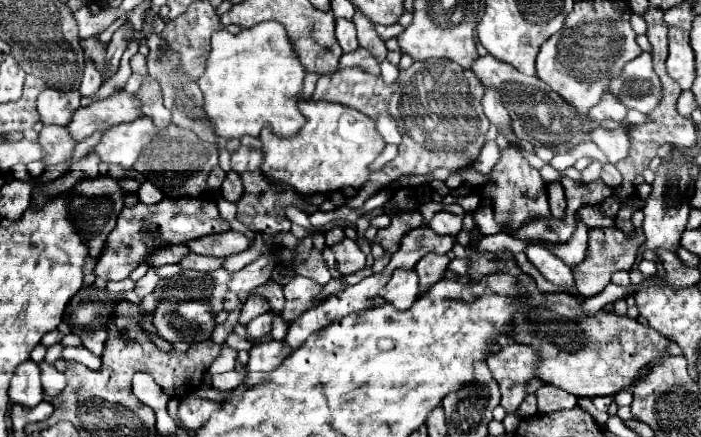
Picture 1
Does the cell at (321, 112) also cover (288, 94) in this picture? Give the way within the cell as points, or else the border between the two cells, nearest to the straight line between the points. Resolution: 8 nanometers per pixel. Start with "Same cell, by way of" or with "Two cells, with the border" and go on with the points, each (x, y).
Two cells, with the border (285, 138), (293, 137), (306, 124), (306, 117), (302, 115), (298, 107), (298, 103), (303, 100)

